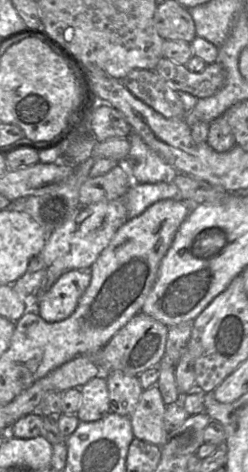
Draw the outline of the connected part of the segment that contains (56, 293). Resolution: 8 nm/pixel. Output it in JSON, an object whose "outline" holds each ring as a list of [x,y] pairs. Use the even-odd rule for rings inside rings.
{"outline":[[[67,270],[52,287],[32,299],[33,308],[46,322],[58,322],[72,315],[91,282],[89,270]]]}

